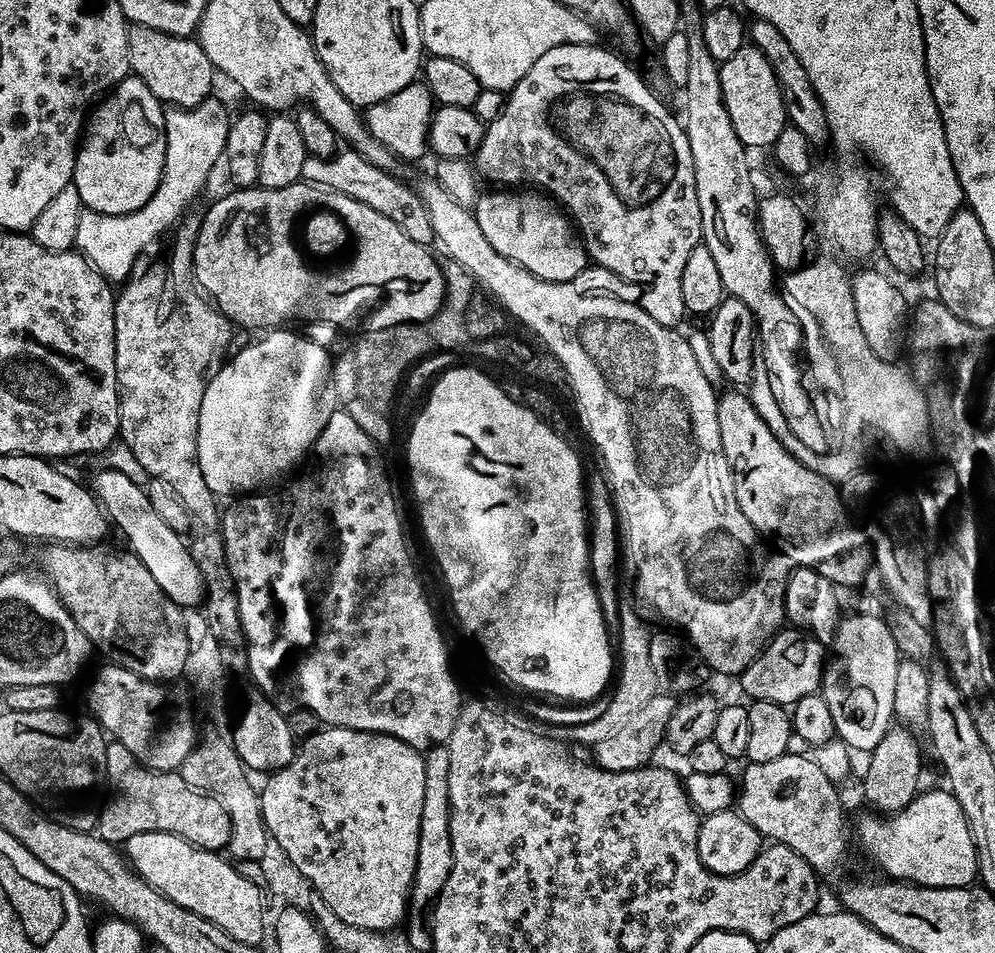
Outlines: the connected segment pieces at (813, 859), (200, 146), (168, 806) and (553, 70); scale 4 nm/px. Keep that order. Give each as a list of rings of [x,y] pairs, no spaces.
[[[789,750],[782,758],[773,758],[770,762],[758,762],[757,764],[749,763],[748,769],[744,772],[740,784],[738,780],[738,811],[740,815],[746,818],[746,822],[750,822],[750,826],[754,826],[754,830],[760,832],[761,837],[767,838],[769,841],[784,844],[790,850],[794,850],[798,855],[814,869],[817,877],[836,876],[844,868],[844,859],[848,856],[848,836],[850,840],[850,820],[844,817],[844,804],[840,801],[840,792],[837,785],[830,778],[826,778],[826,774],[822,774],[822,769],[818,767],[818,762],[812,760],[811,755],[804,754],[799,756],[796,750]]]
[[[211,94],[193,108],[172,106],[165,111],[164,169],[158,190],[154,190],[146,206],[125,216],[81,211],[76,248],[109,282],[123,282],[128,279],[136,259],[143,252],[149,251],[161,237],[175,229],[185,213],[191,209],[188,207],[191,206],[192,199],[203,190],[204,183],[211,178],[216,163],[221,163],[230,115],[228,116],[227,110],[224,109],[223,102],[215,98],[216,96]]]
[[[108,742],[102,748],[102,772],[108,775],[108,788],[112,791],[104,809],[101,807],[98,812],[98,835],[106,842],[120,846],[125,840],[134,838],[134,834],[158,830],[178,834],[200,848],[227,849],[232,833],[230,814],[222,810],[222,802],[191,788],[179,771],[158,772],[145,768],[126,746]]]
[[[563,44],[554,46],[554,50],[546,50],[534,66],[507,93],[502,114],[498,118],[487,121],[482,142],[474,153],[474,168],[481,177],[493,180],[496,186],[529,185],[543,190],[549,197],[555,198],[562,205],[563,211],[570,217],[583,245],[587,259],[592,260],[600,268],[629,280],[640,287],[638,303],[654,322],[667,328],[676,328],[679,320],[686,316],[682,302],[682,269],[686,266],[686,258],[690,258],[690,250],[702,240],[702,210],[698,210],[698,190],[694,178],[694,158],[690,154],[690,142],[684,133],[684,125],[668,113],[668,108],[648,89],[648,84],[623,60],[612,52],[595,44]]]

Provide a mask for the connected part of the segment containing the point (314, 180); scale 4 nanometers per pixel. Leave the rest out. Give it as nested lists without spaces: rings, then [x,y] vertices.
[[[340,150],[334,156],[307,156],[302,162],[300,180],[308,186],[334,190],[338,196],[358,198],[360,204],[370,206],[370,210],[382,214],[385,220],[396,224],[402,234],[414,243],[431,245],[434,240],[432,227],[426,206],[420,201],[419,191],[392,175],[396,174],[389,169],[374,166],[354,151]]]

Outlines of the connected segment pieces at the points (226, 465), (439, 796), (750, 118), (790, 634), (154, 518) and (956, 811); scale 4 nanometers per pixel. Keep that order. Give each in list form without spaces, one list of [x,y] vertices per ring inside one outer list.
[[[272,330],[267,334],[261,335],[264,337],[257,344],[252,344],[249,348],[242,349],[236,357],[233,355],[231,359],[220,365],[220,369],[216,371],[214,378],[206,386],[206,394],[202,398],[202,410],[198,418],[198,462],[202,466],[202,478],[206,478],[206,486],[210,486],[210,490],[218,498],[224,498],[224,496],[228,496],[227,498],[239,498],[245,494],[256,494],[272,486],[267,486],[267,484],[272,484],[275,480],[282,479],[304,455],[307,457],[311,453],[312,444],[318,438],[318,434],[322,434],[326,422],[334,411],[332,392],[328,389],[329,352],[322,350],[322,346],[314,346],[314,342],[310,342],[299,331],[280,331],[284,330]]]
[[[433,746],[427,749],[424,756],[426,770],[426,795],[422,798],[422,826],[418,842],[418,862],[414,870],[410,908],[414,913],[435,901],[442,890],[452,865],[452,847],[450,846],[450,790],[446,786],[446,778],[450,770],[450,754],[447,747]]]
[[[751,46],[740,48],[734,58],[720,64],[720,81],[730,122],[734,122],[734,130],[744,147],[749,150],[771,149],[786,126],[786,117],[782,90],[778,86],[778,78],[774,78],[774,70],[770,70],[770,62],[766,62],[766,54]]]
[[[788,626],[785,629],[773,640],[771,637],[760,649],[760,653],[739,673],[740,688],[748,695],[749,701],[765,700],[793,706],[799,699],[820,692],[824,665],[824,656],[820,654],[821,645],[811,635],[795,627]]]
[[[103,469],[96,472],[97,476],[90,483],[91,491],[100,506],[104,510],[104,515],[114,525],[118,531],[124,535],[127,547],[133,556],[138,557],[142,566],[150,570],[154,582],[158,582],[160,593],[163,594],[165,601],[171,602],[177,609],[192,608],[201,603],[204,591],[204,584],[200,581],[200,575],[196,569],[185,537],[181,533],[170,530],[166,522],[154,510],[150,502],[147,491],[141,485],[135,484],[126,474],[118,470]]]
[[[947,790],[921,791],[900,812],[854,820],[854,836],[876,840],[876,864],[885,877],[927,888],[967,888],[977,879],[976,851],[962,806]]]

